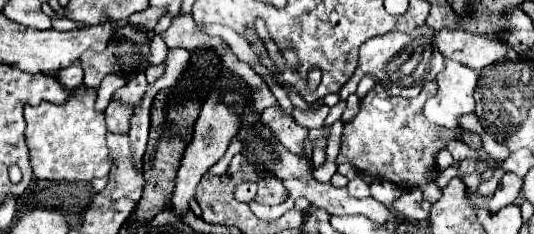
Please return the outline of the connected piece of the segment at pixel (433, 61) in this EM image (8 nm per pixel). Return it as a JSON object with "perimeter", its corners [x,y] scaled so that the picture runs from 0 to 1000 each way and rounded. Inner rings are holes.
{"perimeter":[[[801,120],[798,128],[775,128],[768,145],[753,145],[753,137],[730,137],[723,154],[708,154],[708,162],[693,162],[670,231],[670,291],[663,308],[663,325],[640,368],[640,385],[633,393],[637,427],[648,427],[655,402],[667,393],[670,350],[682,325],[697,325],[704,350],[712,350],[727,402],[734,410],[779,410],[790,368],[805,342],[816,333],[816,316],[831,291],[831,256],[828,231],[813,205],[813,137]]]}

